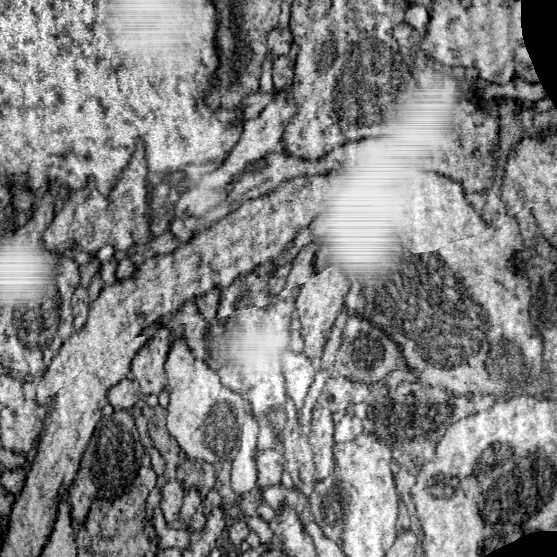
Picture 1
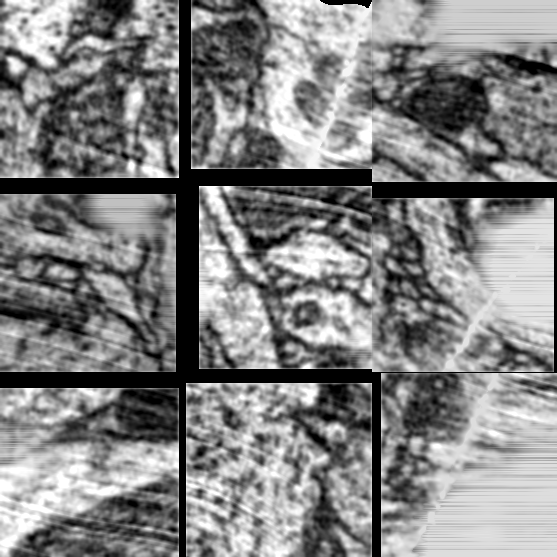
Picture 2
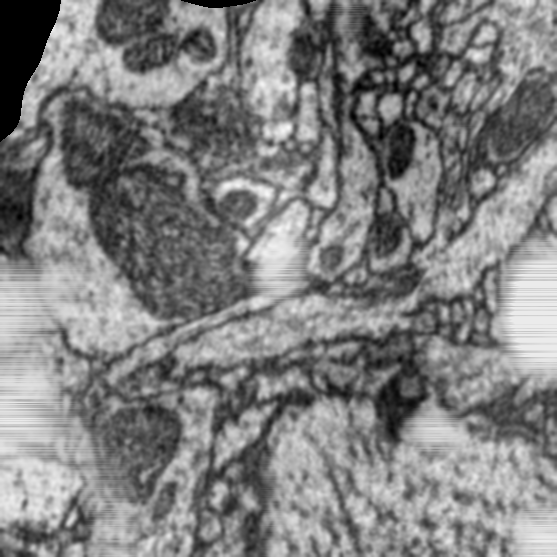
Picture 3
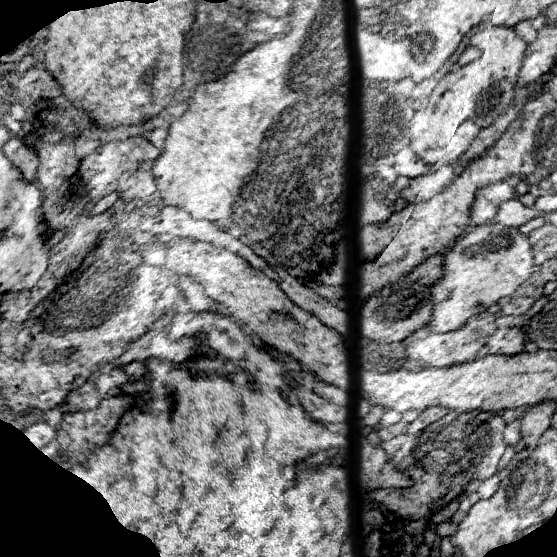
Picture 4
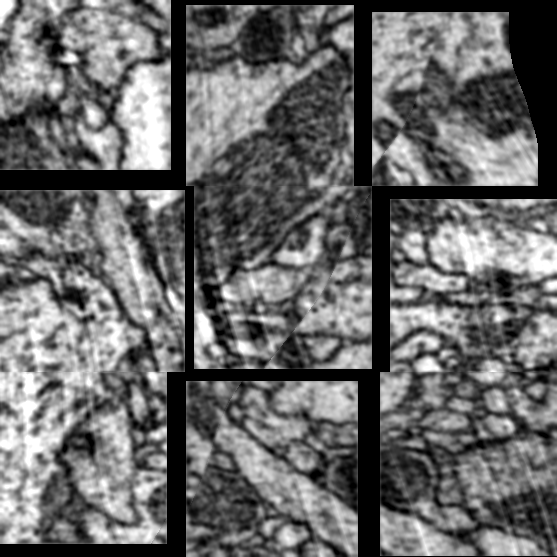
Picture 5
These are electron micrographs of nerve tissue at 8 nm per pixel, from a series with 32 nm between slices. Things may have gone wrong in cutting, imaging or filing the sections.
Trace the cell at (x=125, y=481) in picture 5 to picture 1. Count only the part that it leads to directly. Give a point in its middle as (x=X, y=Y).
(x=88, y=220)

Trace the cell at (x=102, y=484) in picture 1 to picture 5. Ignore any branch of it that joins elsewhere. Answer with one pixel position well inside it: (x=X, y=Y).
(x=401, y=477)

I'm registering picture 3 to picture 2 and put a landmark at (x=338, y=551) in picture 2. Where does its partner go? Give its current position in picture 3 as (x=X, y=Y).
(x=535, y=401)

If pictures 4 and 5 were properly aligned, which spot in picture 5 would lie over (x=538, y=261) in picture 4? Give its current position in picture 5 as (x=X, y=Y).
(x=404, y=403)

